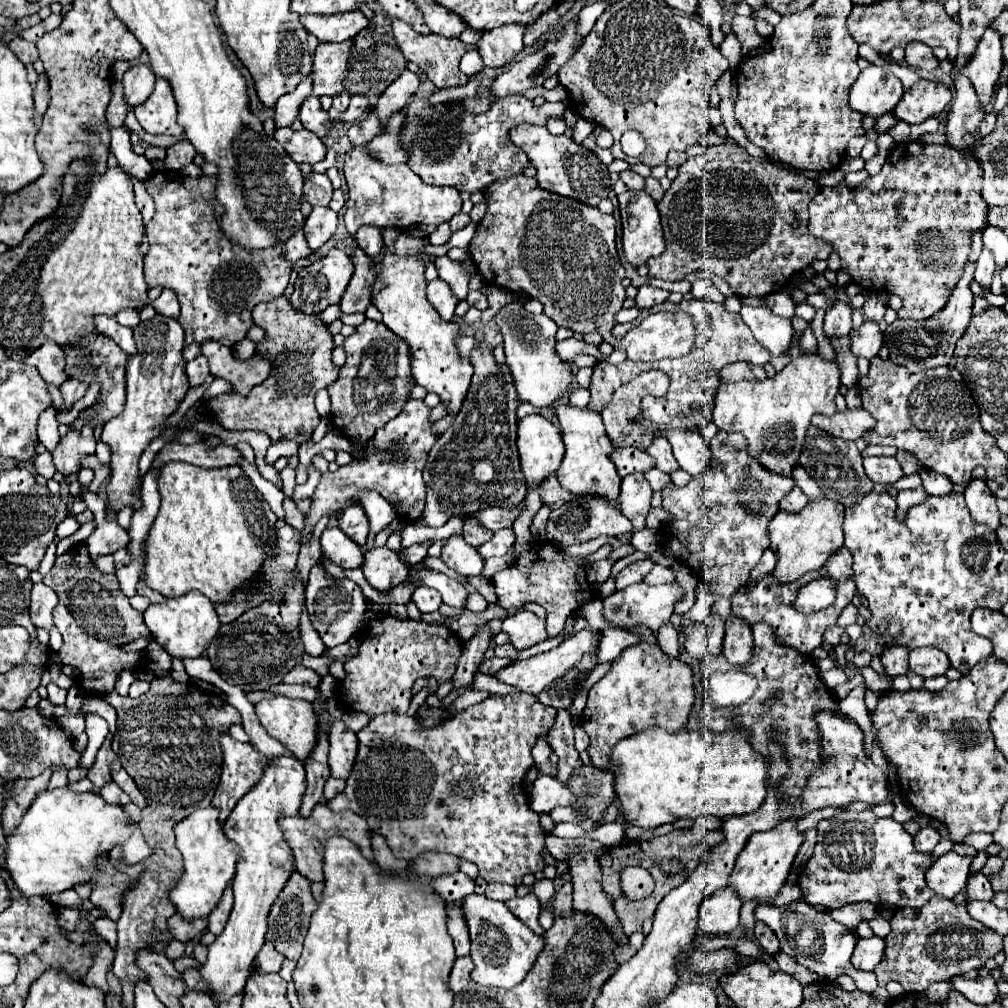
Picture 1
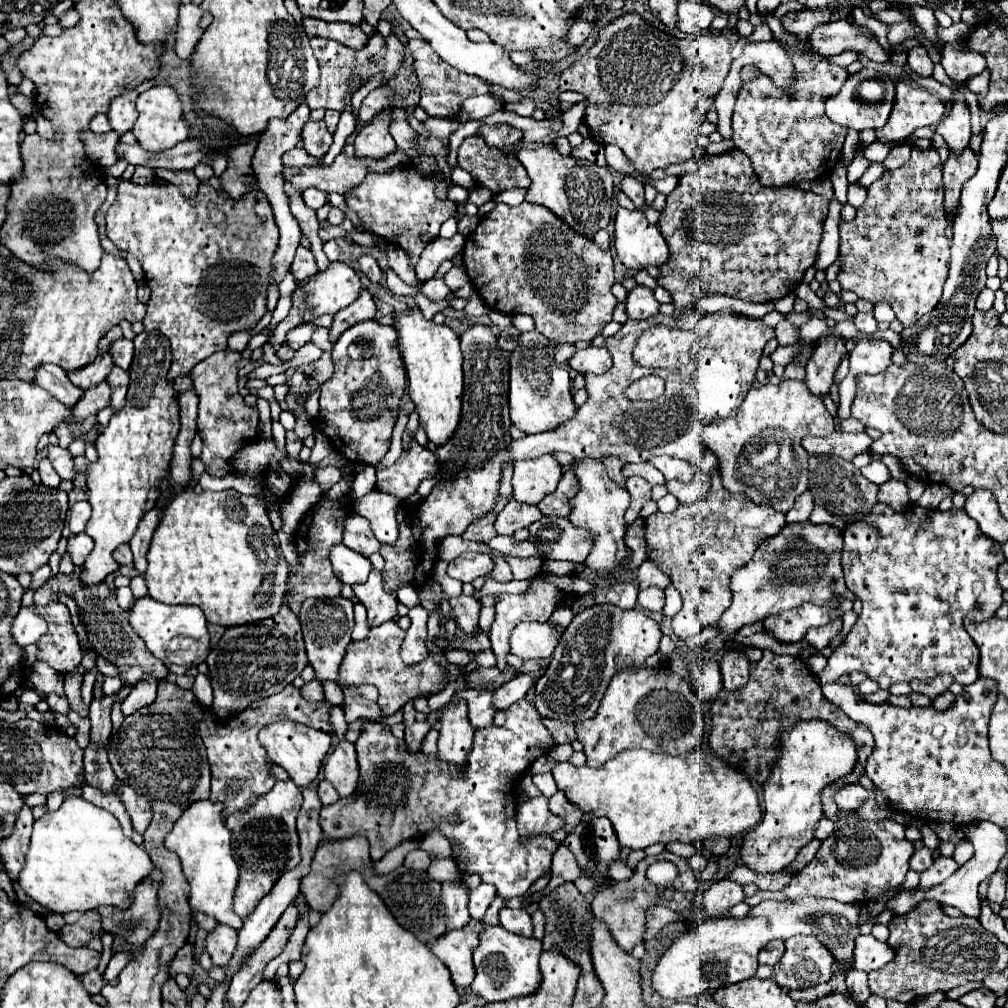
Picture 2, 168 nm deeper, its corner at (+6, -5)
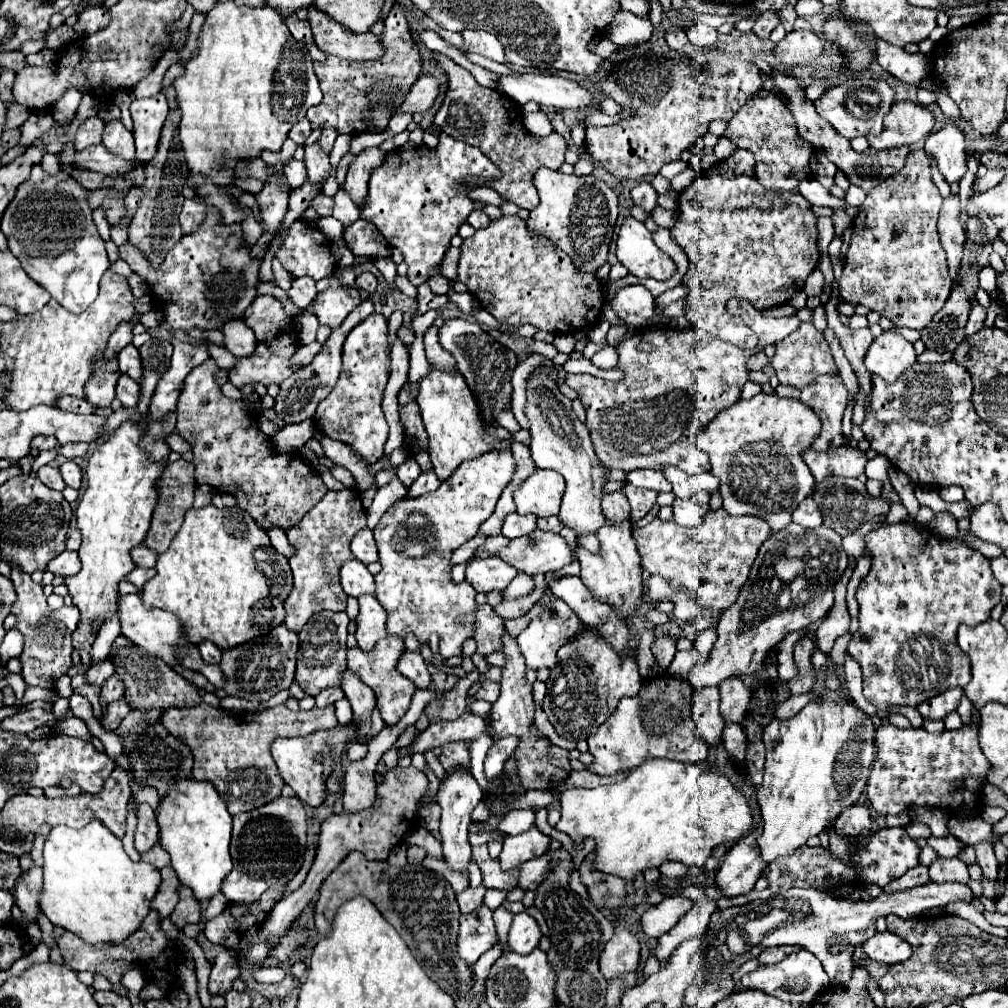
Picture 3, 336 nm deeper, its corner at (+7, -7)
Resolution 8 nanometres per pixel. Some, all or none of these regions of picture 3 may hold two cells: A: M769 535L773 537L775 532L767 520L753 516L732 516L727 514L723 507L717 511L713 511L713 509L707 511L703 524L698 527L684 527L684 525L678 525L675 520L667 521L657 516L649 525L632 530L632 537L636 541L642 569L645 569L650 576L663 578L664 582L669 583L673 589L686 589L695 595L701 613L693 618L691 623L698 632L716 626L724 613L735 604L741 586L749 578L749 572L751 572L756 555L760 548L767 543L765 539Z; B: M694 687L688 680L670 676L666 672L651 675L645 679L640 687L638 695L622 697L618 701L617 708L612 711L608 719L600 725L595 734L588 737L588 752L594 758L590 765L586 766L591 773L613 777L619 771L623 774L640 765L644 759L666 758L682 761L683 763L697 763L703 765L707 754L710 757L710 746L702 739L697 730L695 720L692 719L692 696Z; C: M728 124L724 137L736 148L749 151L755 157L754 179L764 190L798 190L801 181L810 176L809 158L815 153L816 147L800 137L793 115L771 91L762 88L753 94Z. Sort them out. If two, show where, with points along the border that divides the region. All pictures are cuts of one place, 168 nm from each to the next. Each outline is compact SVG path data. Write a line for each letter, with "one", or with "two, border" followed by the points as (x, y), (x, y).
A: one
B: one
C: one

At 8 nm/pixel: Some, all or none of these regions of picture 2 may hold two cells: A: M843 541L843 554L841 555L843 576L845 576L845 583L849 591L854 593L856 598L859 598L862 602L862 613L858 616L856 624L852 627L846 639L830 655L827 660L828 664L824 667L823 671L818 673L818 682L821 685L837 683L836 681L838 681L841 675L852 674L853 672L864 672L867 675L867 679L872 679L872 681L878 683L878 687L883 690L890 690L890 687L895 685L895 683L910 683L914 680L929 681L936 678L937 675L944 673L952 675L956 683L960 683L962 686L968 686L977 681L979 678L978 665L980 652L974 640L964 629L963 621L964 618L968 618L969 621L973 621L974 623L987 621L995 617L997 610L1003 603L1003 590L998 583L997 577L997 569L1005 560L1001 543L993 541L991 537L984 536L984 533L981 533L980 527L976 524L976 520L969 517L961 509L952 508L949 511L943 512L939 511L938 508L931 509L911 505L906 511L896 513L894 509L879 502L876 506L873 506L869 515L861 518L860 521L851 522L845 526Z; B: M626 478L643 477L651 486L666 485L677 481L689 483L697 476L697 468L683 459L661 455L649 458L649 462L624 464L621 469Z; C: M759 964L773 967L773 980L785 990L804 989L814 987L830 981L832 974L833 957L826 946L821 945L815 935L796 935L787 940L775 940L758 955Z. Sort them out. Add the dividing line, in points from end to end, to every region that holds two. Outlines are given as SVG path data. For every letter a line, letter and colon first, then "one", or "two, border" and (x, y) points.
A: one
B: two, border (649, 461), (659, 471), (667, 481)
C: two, border (785, 940), (784, 952), (780, 959), (772, 966)

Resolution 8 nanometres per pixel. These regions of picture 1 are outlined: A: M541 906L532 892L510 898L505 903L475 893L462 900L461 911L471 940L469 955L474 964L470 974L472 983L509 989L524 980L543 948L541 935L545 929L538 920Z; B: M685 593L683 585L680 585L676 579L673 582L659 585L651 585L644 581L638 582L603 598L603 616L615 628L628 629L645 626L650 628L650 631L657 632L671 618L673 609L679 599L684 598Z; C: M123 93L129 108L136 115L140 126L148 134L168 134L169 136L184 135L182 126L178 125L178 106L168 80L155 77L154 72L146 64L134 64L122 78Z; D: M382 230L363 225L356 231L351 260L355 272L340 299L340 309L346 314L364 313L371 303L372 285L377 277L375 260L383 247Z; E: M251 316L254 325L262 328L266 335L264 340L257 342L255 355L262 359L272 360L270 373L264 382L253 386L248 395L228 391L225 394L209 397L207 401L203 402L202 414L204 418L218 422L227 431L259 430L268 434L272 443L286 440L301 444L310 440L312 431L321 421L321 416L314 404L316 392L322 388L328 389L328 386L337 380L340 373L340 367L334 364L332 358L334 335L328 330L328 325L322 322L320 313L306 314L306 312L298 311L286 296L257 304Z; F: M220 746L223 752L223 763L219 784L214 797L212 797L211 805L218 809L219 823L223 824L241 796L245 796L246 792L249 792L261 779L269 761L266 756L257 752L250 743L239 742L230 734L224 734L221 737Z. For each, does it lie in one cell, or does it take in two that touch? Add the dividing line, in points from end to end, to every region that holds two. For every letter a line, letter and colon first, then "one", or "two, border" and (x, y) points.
A: two, border (505, 903), (523, 923), (540, 935)
B: one
C: two, border (156, 77), (152, 91), (145, 100), (133, 109)
D: two, border (354, 242), (364, 252), (374, 260)
E: one
F: one

